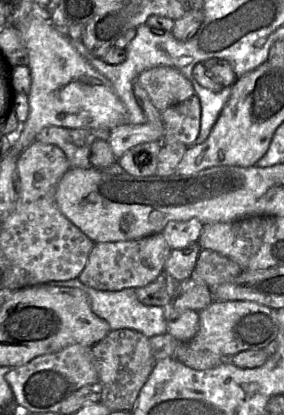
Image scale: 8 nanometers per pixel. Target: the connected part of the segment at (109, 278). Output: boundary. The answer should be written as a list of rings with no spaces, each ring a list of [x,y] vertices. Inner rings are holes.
[[[162,233],[135,240],[95,243],[78,279],[86,286],[102,291],[141,288],[156,281],[171,250]]]

